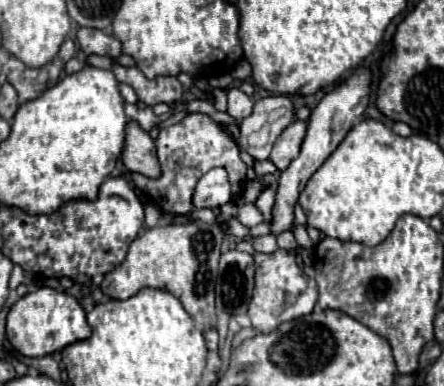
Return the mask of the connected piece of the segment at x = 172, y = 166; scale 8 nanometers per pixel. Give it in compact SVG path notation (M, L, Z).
M187 114L179 124L167 126L159 132L157 140L157 154L159 154L159 164L163 168L161 178L145 178L141 174L133 174L133 182L137 184L139 190L143 190L151 200L161 200L161 210L163 212L175 212L175 214L185 214L191 212L191 190L195 188L195 182L209 172L211 168L225 168L229 174L229 182L233 186L233 194L239 196L243 190L243 180L245 180L245 162L241 160L241 150L237 142L221 128L217 122L213 122L207 114Z

